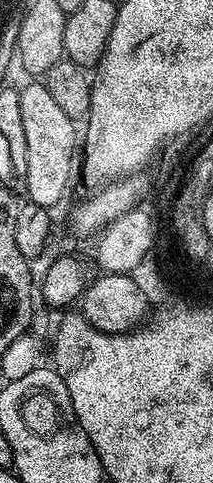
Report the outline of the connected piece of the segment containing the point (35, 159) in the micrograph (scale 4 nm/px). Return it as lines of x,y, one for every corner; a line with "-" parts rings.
31,80
27,87
19,90
21,100
21,125
25,127
25,176
23,186
27,195
26,201
41,204
48,208
55,205
67,194
67,185
71,182
71,173
77,170
77,130
76,119
65,116
64,110
53,101
46,84
39,80

